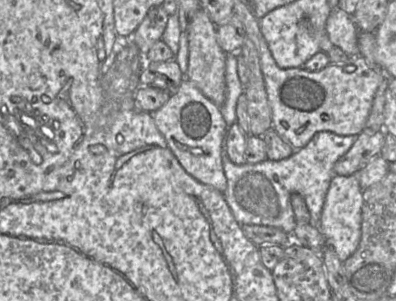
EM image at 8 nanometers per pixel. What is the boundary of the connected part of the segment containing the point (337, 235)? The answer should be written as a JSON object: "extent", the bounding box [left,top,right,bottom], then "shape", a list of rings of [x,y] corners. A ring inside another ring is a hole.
{"extent":[318,175,363,262],"shape":[[[334,175],[327,190],[318,229],[325,244],[330,246],[341,262],[344,262],[357,249],[361,238],[363,190],[355,175]]]}

